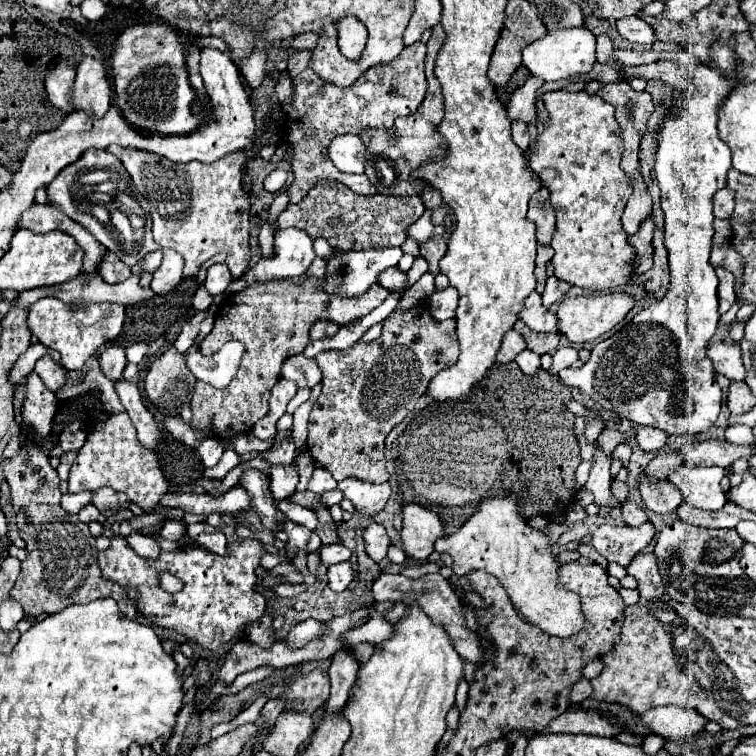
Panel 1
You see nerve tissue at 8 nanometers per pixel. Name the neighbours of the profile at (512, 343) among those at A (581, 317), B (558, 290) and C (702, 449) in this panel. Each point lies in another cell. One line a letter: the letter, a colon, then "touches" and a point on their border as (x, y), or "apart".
A: apart
B: apart
C: apart

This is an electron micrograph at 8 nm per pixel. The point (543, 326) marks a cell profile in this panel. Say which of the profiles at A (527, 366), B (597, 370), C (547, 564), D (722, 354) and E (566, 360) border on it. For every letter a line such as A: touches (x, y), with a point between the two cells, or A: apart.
A: apart
B: apart
C: apart
D: apart
E: apart

